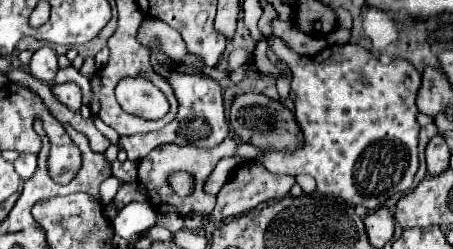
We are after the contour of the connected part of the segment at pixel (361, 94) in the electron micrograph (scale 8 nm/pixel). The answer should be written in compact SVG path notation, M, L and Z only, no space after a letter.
M272 36L268 38L268 46L272 50L278 50L278 56L280 60L292 68L292 90L296 92L296 118L298 118L298 124L302 128L302 134L304 134L304 144L292 154L292 156L284 156L282 152L270 152L268 156L262 156L260 162L270 170L270 172L278 172L278 174L292 174L292 176L298 176L298 174L308 174L316 180L318 184L318 192L324 194L324 196L336 196L336 198L342 198L346 200L348 204L354 204L354 206L366 206L368 210L376 210L380 206L384 206L384 202L394 196L394 194L406 194L408 190L412 190L412 180L414 180L414 174L418 170L418 132L420 132L420 124L418 124L418 108L416 108L416 94L418 94L418 88L422 84L422 76L414 70L412 64L408 64L406 60L394 60L390 64L382 64L380 60L376 60L372 54L368 54L364 48L360 46L354 46L354 44L342 44L342 46L328 46L326 50L318 52L316 56L298 56L296 52L292 52L280 38Z

